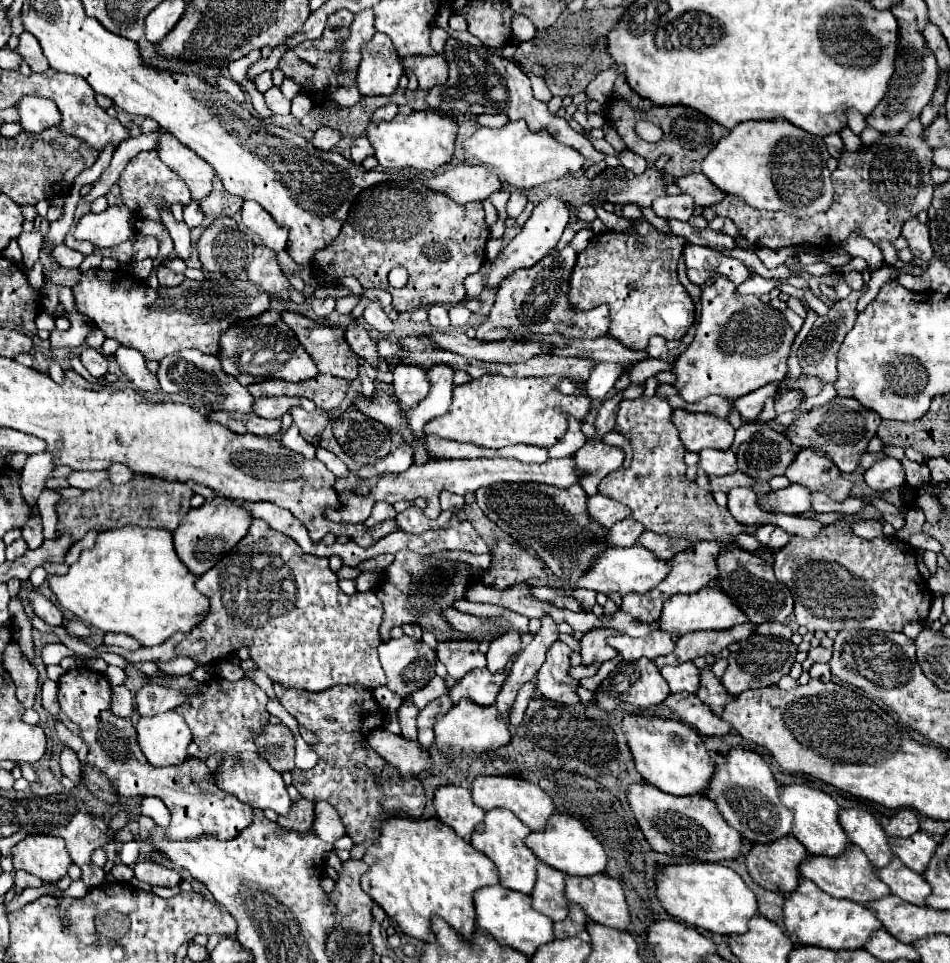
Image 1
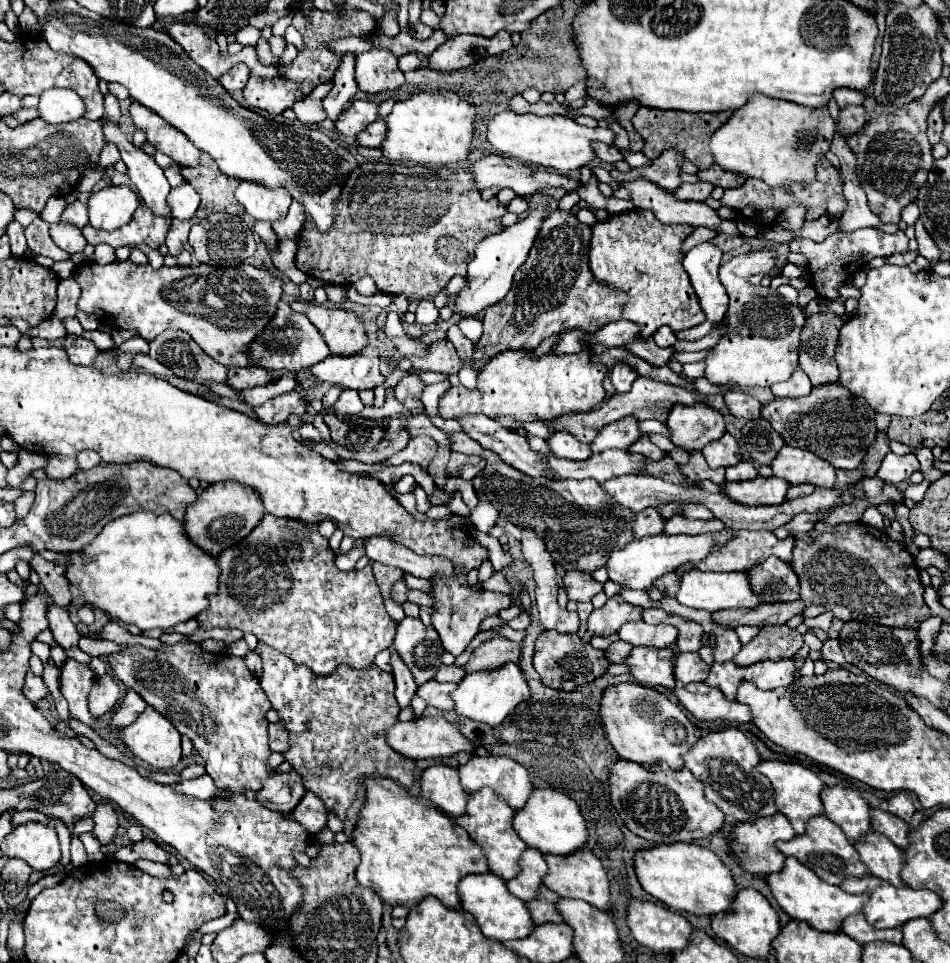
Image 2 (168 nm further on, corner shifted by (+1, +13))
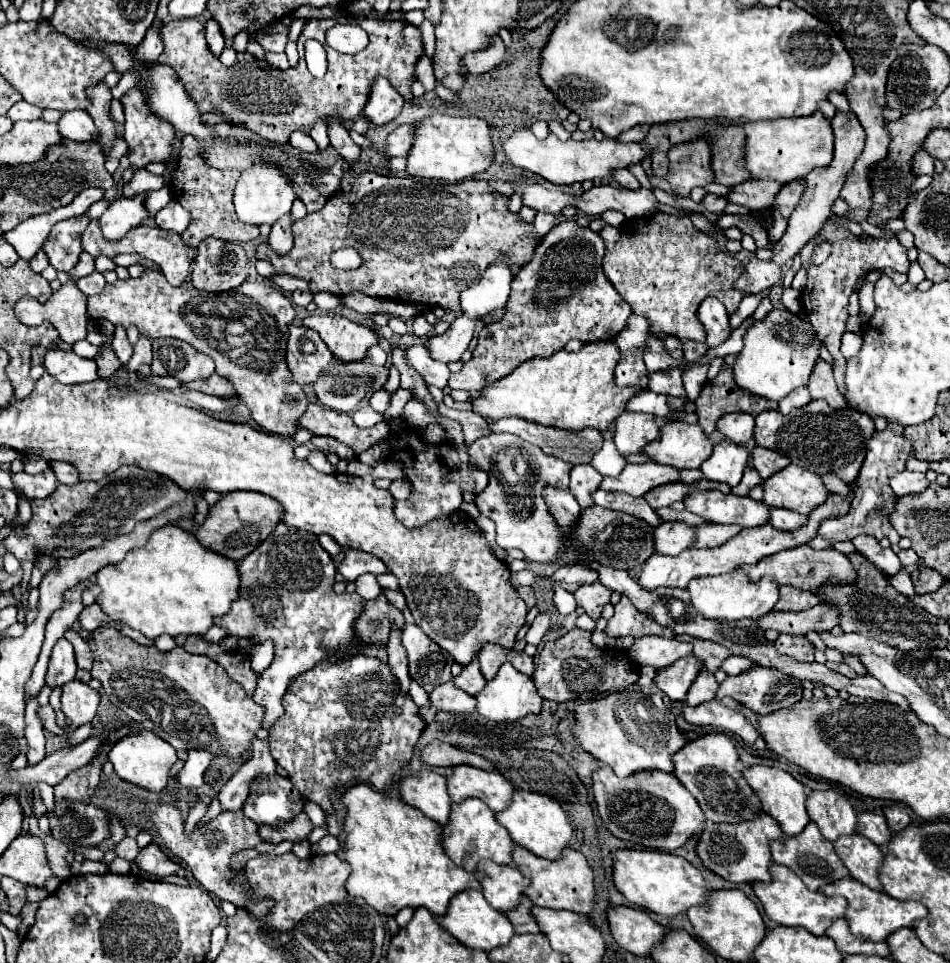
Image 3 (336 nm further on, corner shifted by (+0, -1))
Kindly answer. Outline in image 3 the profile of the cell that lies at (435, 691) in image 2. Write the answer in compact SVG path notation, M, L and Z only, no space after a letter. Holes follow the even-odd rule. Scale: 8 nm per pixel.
M452 680L442 686L436 686L434 692L430 694L430 702L438 710L448 710L448 712L456 712L456 714L472 712L476 708L476 698L466 694L464 690L458 690Z

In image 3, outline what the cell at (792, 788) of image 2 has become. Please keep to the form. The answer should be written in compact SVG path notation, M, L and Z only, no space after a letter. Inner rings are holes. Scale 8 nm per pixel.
M750 766L750 768L744 768L742 772L746 776L746 782L752 786L754 794L760 798L762 810L778 820L784 834L794 836L806 828L806 824L810 822L810 816L804 806L806 792L798 780L794 780L788 772L784 772L780 768L772 768L772 766Z

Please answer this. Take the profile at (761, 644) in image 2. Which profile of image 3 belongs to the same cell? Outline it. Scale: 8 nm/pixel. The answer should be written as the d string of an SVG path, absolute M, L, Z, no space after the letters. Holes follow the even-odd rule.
M780 634L780 638L774 642L774 646L780 654L798 658L800 662L814 662L814 646L808 642L806 636Z

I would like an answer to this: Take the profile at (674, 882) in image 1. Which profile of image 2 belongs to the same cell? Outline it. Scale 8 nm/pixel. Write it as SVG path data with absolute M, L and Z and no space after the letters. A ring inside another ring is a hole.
M659 844L635 854L637 878L645 892L661 900L671 910L683 910L697 916L725 914L733 908L737 884L731 870L707 848L697 844Z

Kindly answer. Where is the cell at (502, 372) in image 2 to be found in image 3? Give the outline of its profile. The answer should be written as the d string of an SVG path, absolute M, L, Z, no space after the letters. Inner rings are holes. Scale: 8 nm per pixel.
M610 340L584 344L580 352L562 350L550 358L530 358L506 378L486 386L482 396L472 402L472 410L492 422L502 416L520 416L524 420L562 430L578 432L584 428L596 428L604 432L626 410L628 400L644 392L622 388L614 382L614 368L618 362L618 346ZM542 368L558 368L558 372Z

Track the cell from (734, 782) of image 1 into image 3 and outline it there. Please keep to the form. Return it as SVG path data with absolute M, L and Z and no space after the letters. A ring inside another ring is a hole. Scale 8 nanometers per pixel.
M708 734L688 742L682 750L678 750L678 754L674 754L674 776L698 800L708 820L738 824L752 820L762 812L762 804L744 780L738 764L740 758L732 740L724 734Z

